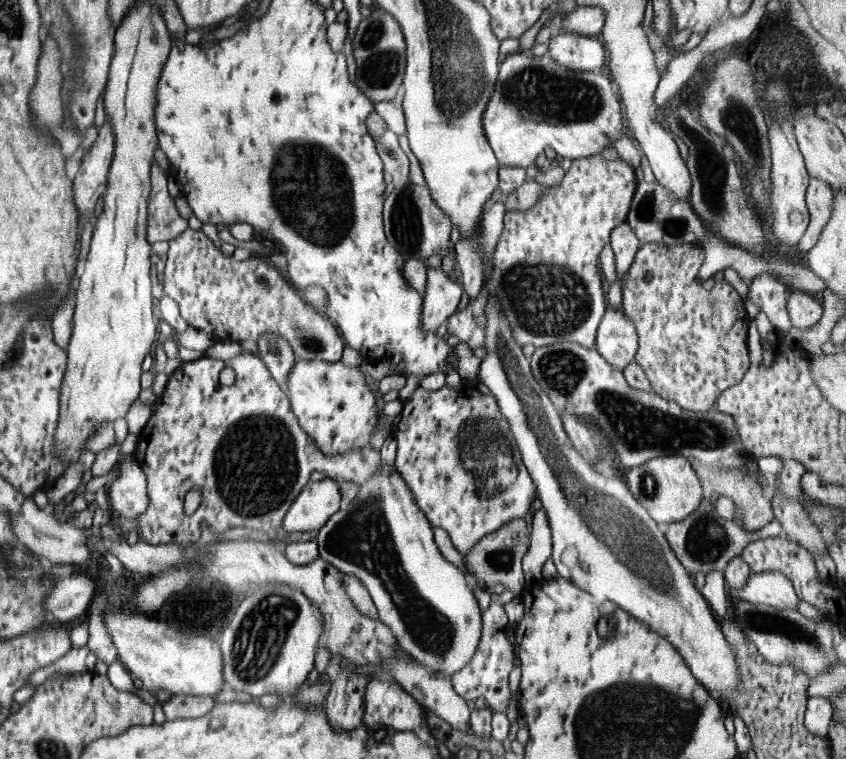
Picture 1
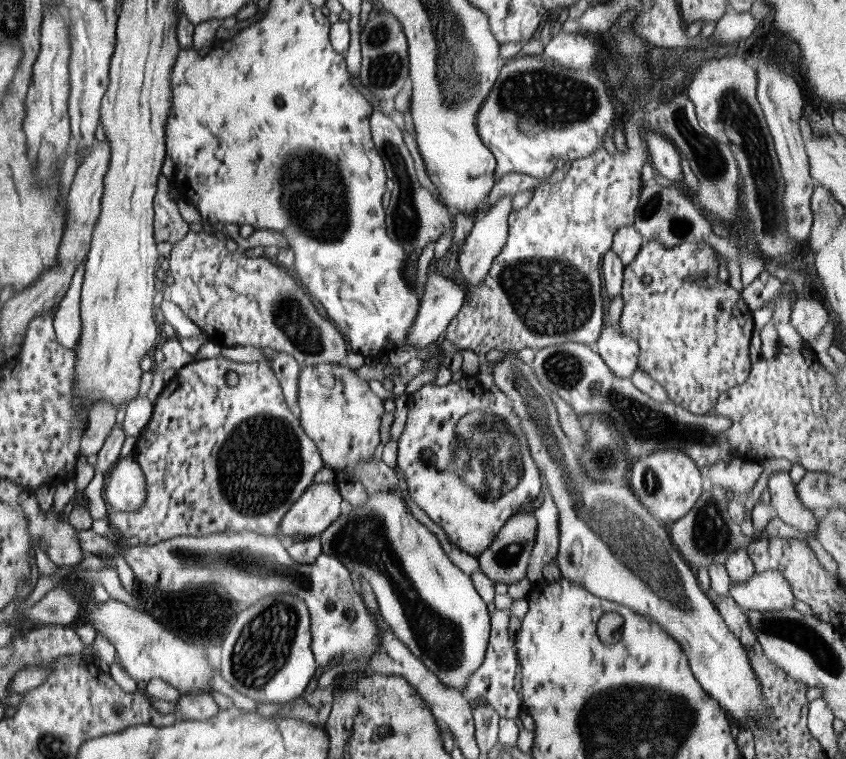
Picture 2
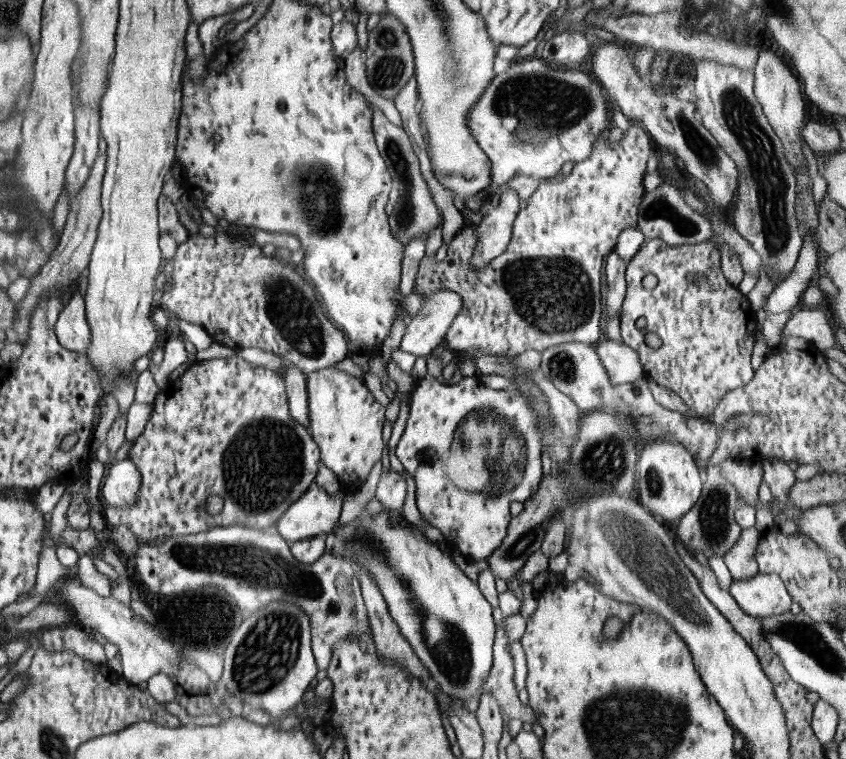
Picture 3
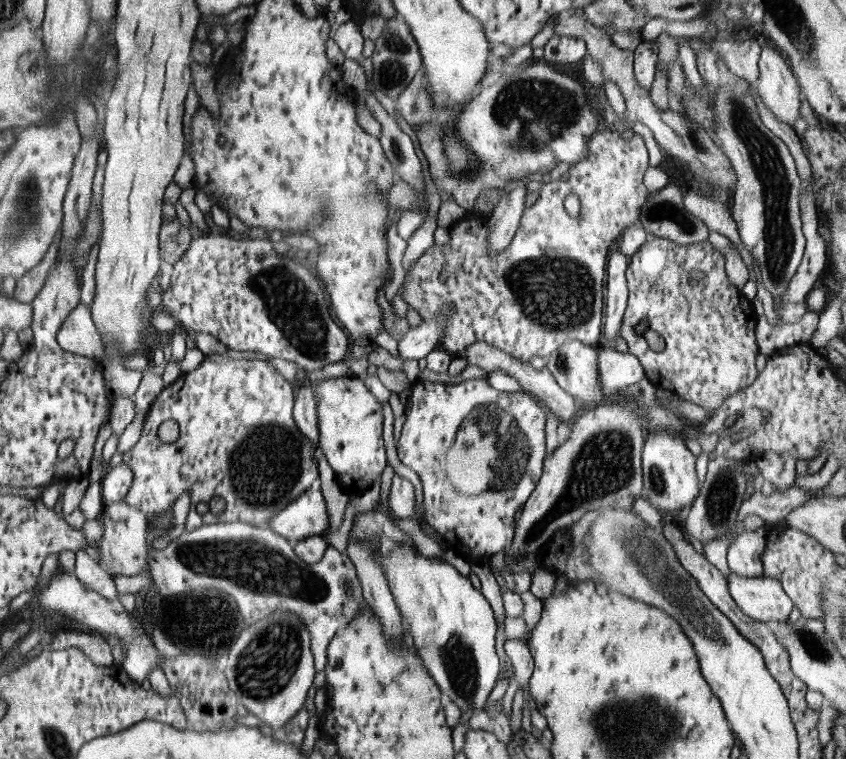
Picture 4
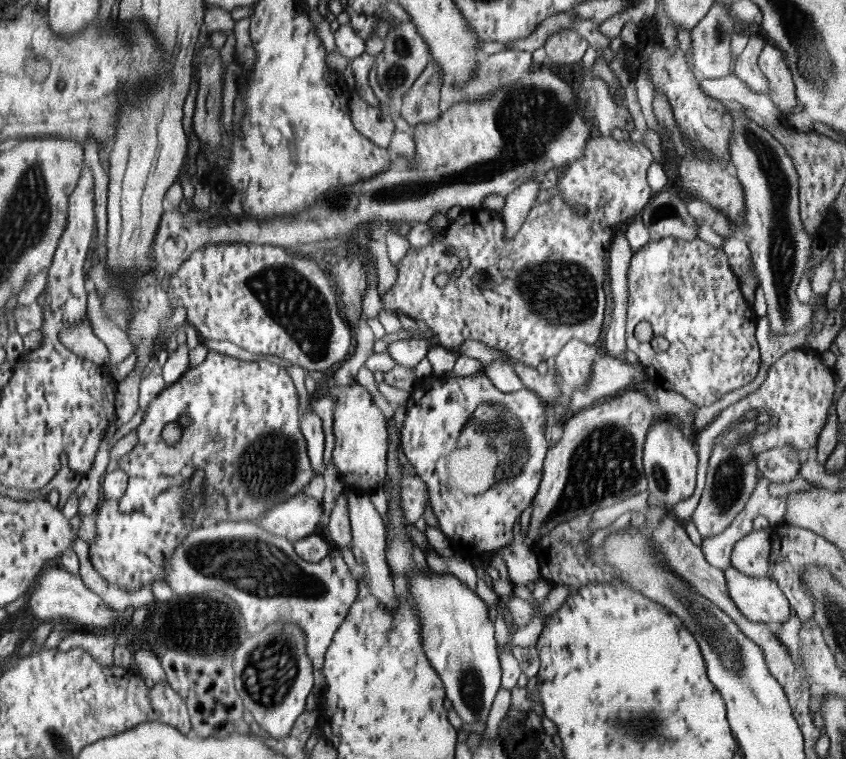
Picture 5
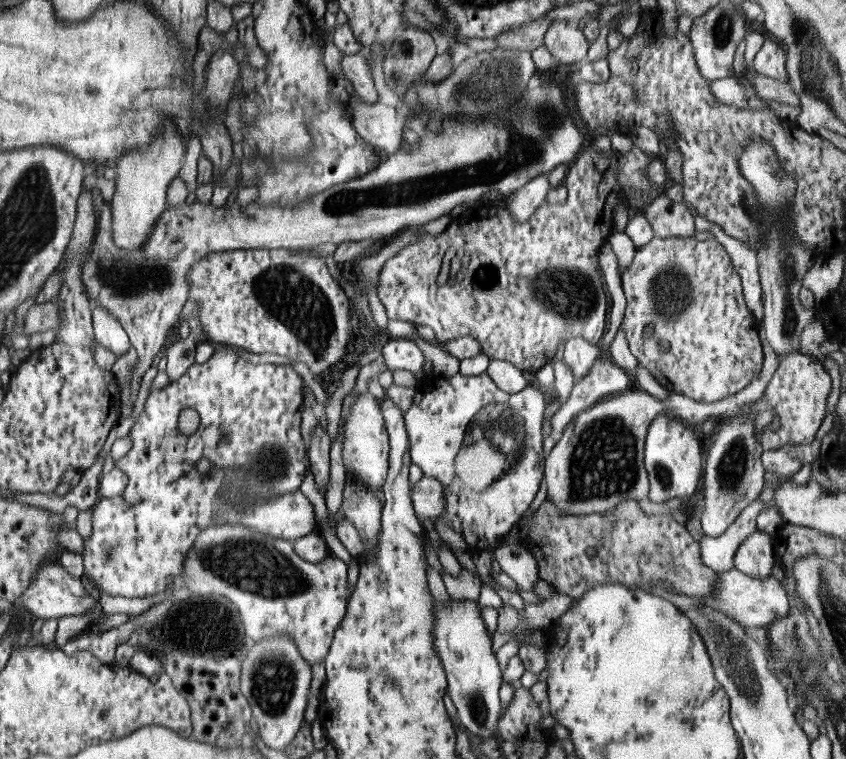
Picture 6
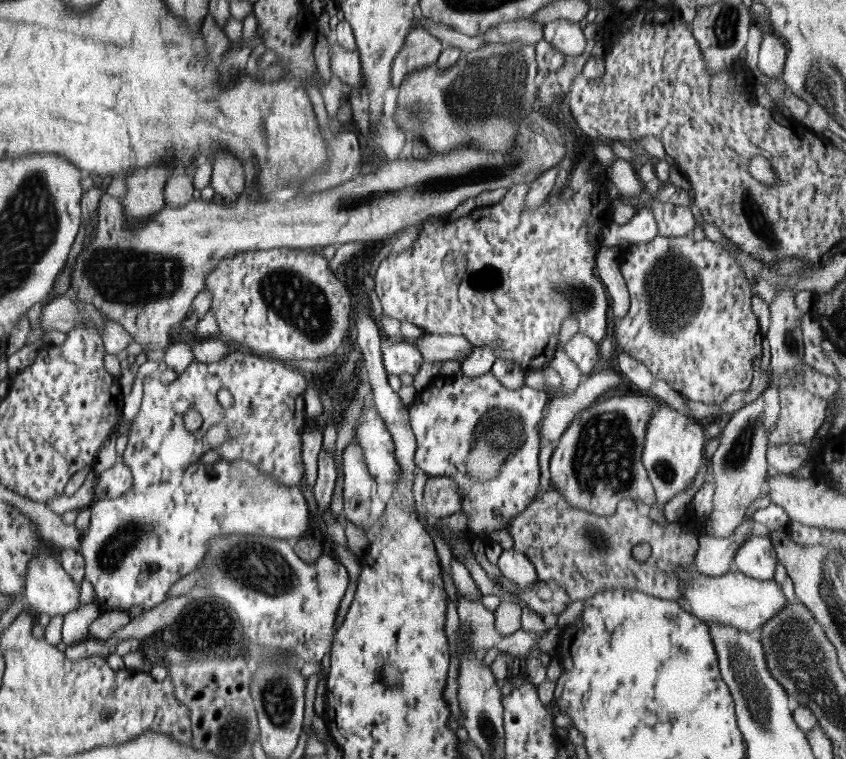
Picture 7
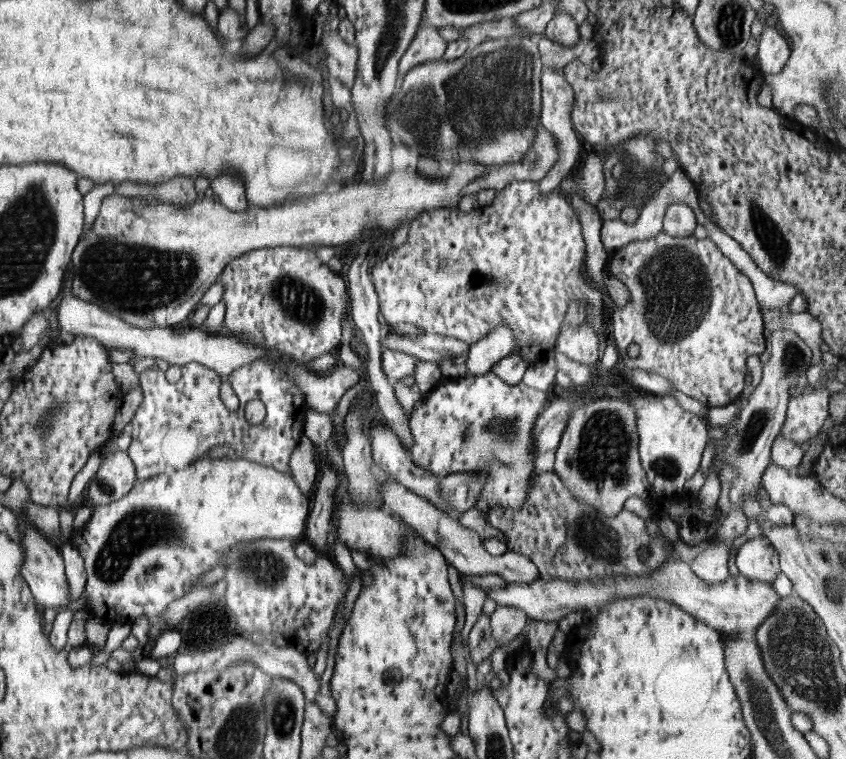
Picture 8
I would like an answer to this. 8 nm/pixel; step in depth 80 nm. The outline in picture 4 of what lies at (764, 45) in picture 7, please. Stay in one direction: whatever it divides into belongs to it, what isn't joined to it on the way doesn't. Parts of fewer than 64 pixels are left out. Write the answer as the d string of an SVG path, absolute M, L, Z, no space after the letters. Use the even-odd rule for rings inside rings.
M764 48L758 66L759 79L755 92L761 96L776 118L793 125L800 118L802 96L786 57L770 48Z

